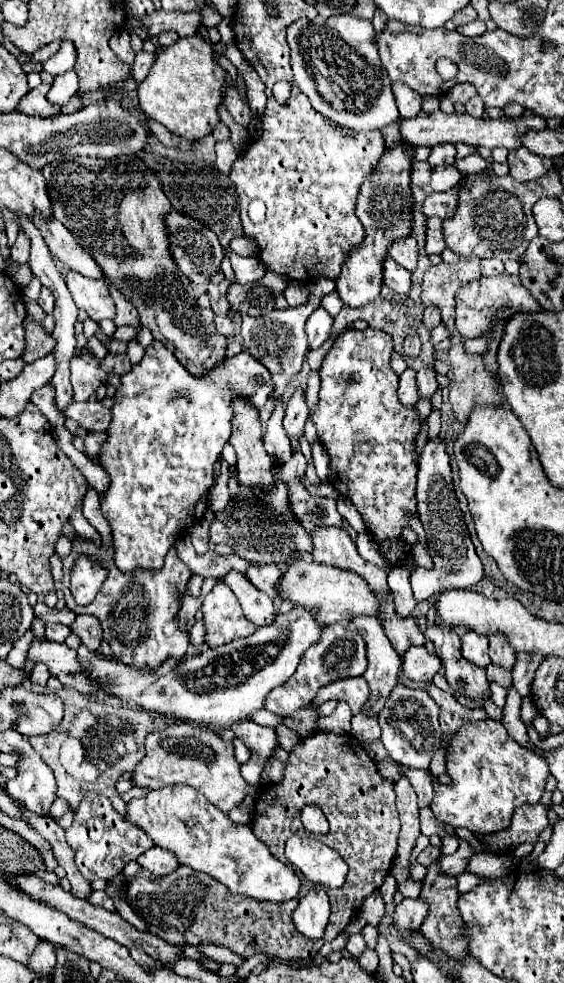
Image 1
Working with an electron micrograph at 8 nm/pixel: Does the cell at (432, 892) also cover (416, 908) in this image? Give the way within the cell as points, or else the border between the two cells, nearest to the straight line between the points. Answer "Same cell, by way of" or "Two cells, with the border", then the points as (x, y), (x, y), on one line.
Two cells, with the border (420, 930), (421, 924), (423, 924), (423, 922), (425, 921), (425, 918), (427, 917), (430, 908), (429, 903), (426, 903), (426, 900), (421, 895)

